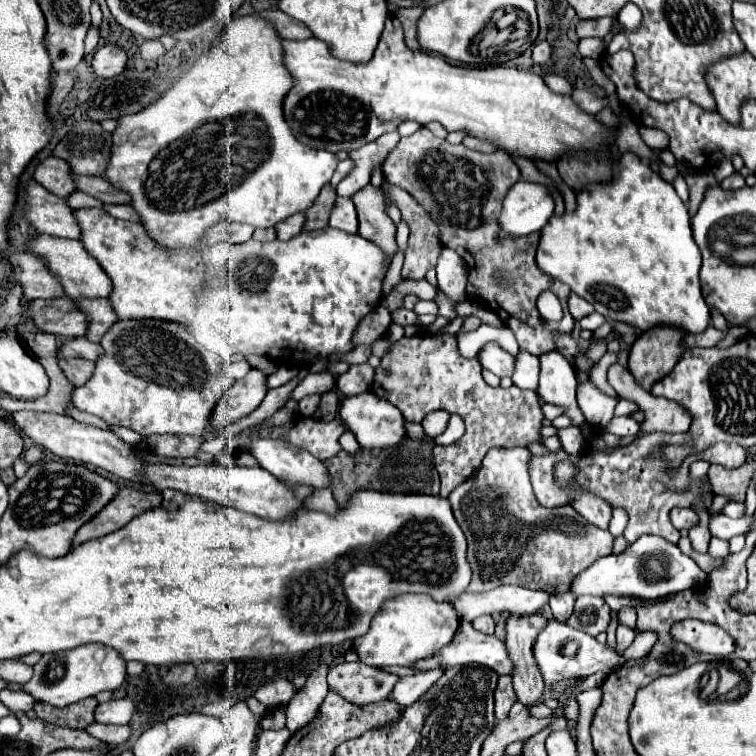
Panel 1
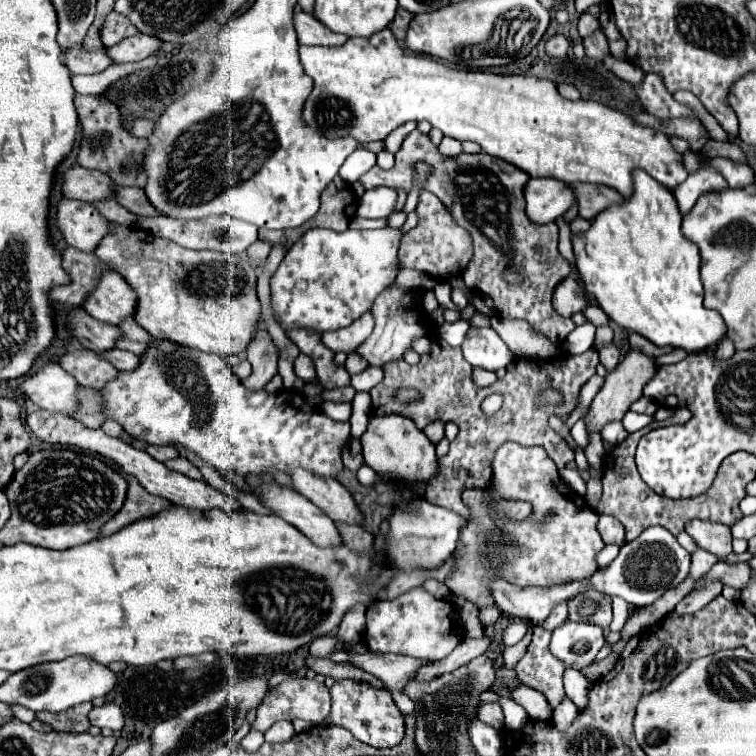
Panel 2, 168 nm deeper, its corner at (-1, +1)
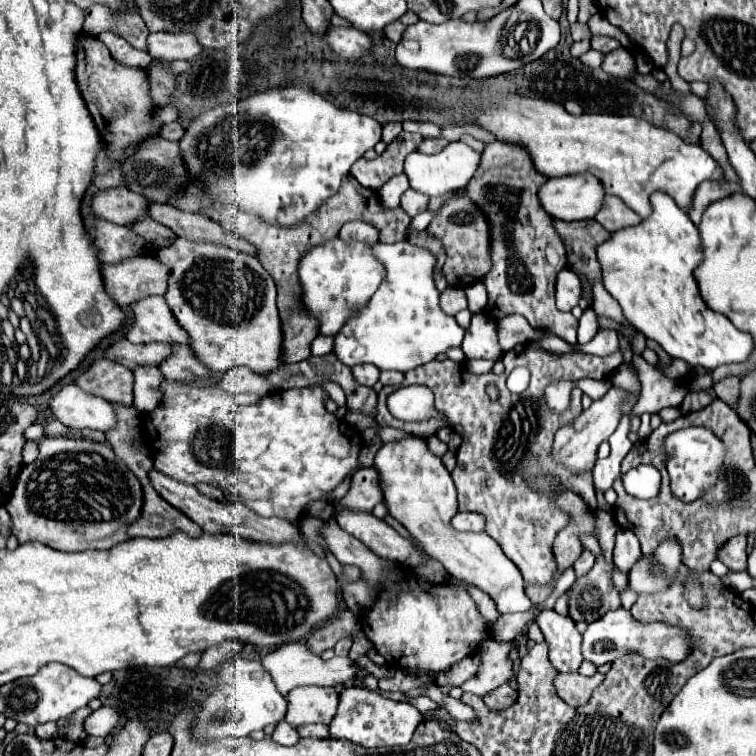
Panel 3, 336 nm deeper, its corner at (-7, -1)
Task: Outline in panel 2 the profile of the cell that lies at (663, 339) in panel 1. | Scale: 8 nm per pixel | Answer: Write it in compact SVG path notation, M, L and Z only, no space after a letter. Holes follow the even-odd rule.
M630 349L624 357L624 361L620 363L620 367L616 367L616 371L606 375L606 383L600 389L600 393L594 397L592 405L590 405L590 413L586 417L586 427L592 431L600 431L602 425L606 425L608 421L620 421L624 417L624 413L628 411L628 407L642 397L642 389L644 385L654 377L654 373L658 371L658 363L654 357L642 353L640 349Z

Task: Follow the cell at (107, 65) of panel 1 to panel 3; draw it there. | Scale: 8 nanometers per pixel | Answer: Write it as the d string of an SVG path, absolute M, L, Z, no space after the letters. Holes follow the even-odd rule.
M150 33L148 37L148 53L152 57L162 57L166 61L174 59L196 59L204 47L196 41L194 33Z

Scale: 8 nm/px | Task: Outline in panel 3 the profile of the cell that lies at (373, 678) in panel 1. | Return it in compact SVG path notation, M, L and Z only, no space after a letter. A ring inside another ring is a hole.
M348 687L340 693L338 713L330 723L330 737L346 739L372 749L384 745L406 745L422 719L422 713L406 701L392 701L380 693L362 687Z

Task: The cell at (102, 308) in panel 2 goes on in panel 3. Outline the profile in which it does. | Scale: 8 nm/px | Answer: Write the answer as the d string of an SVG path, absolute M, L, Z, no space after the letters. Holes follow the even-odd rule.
M146 297L132 305L134 317L126 337L132 343L178 343L190 345L190 337L178 325L174 313L166 305L164 297Z

